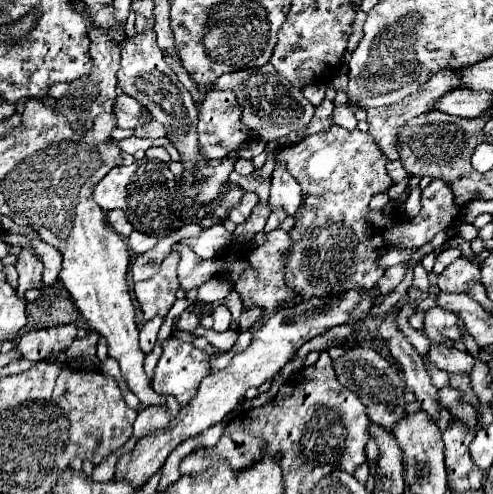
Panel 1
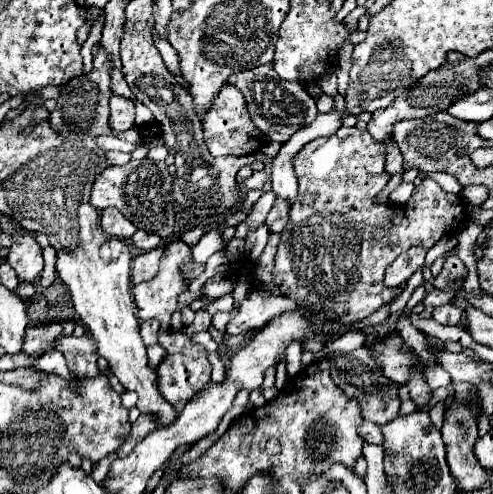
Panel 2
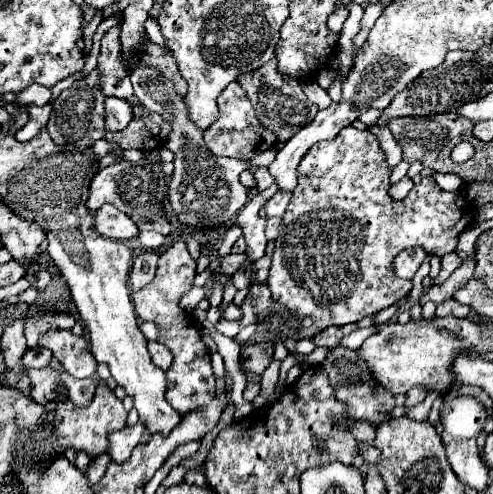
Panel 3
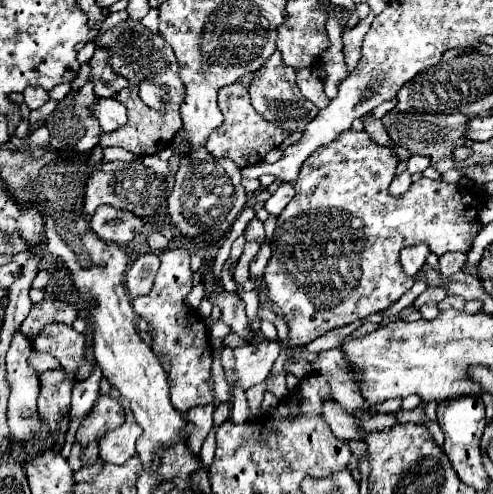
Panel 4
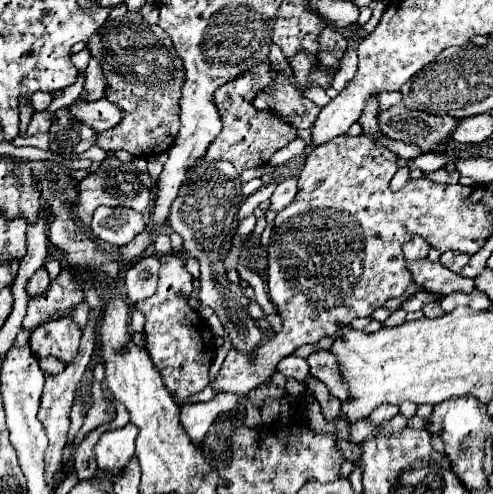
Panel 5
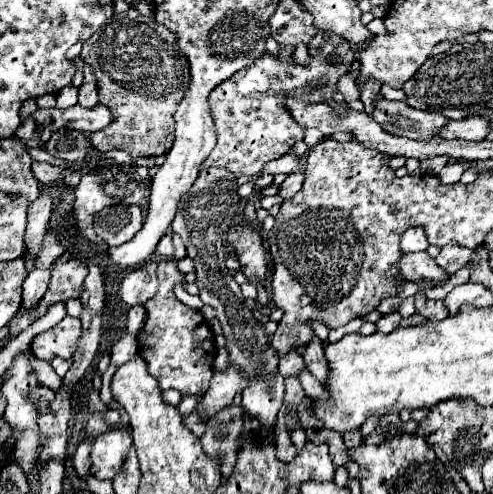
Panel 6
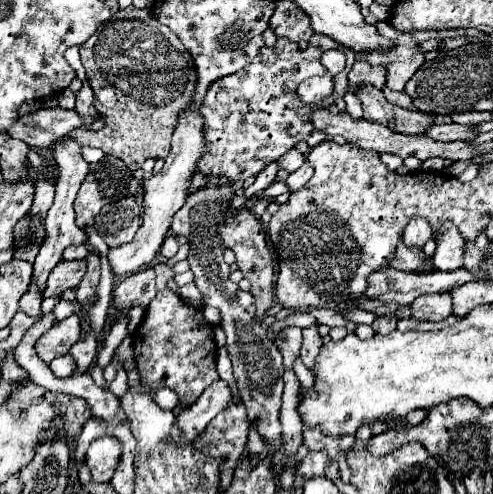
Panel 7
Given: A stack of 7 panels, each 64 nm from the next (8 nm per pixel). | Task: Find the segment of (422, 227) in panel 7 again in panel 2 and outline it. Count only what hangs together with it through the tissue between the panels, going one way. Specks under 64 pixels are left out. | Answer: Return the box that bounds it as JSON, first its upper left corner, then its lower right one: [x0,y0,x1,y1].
[386,248,426,286]

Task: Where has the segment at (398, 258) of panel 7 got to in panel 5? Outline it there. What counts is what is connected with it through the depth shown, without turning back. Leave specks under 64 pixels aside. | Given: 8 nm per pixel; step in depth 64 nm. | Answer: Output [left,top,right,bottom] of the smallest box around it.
[406,260,474,294]

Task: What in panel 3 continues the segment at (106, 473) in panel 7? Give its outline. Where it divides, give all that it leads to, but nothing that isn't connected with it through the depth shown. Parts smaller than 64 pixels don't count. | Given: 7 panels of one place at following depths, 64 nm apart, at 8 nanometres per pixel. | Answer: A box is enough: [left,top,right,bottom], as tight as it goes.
[106,422,144,464]

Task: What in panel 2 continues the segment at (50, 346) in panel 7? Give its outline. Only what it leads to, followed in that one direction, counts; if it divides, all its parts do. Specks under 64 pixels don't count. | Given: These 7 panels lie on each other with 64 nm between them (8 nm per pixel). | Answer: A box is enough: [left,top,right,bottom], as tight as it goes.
[54,334,98,378]

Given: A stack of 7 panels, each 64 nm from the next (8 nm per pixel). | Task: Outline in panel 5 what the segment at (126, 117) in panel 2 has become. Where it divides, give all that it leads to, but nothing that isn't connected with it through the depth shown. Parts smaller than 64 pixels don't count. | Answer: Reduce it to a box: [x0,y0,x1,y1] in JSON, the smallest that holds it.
[72,98,120,132]

